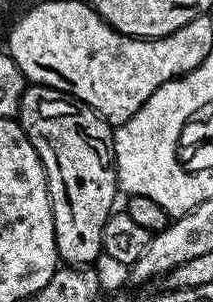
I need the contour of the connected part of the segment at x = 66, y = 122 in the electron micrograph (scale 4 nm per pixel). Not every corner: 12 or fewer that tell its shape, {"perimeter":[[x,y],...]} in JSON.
{"perimeter":[[26,84],[58,258],[92,266],[119,194],[114,130]]}

